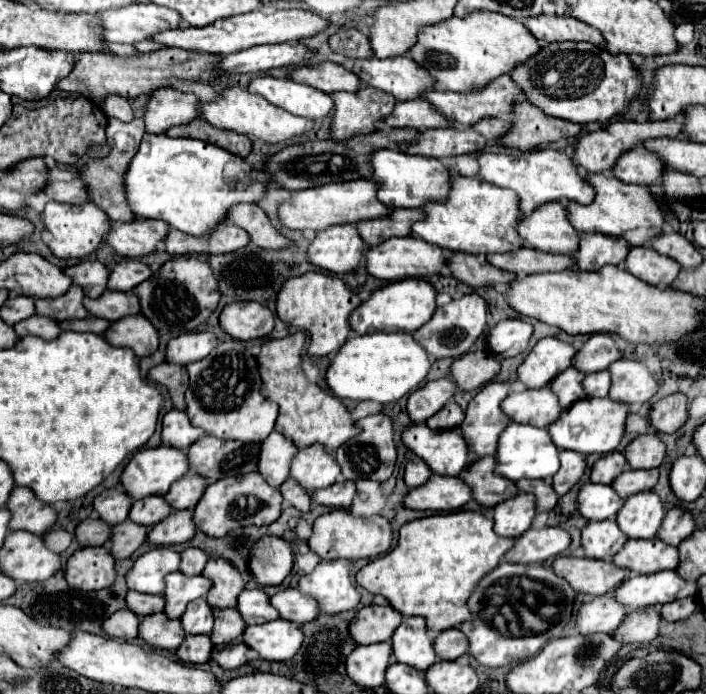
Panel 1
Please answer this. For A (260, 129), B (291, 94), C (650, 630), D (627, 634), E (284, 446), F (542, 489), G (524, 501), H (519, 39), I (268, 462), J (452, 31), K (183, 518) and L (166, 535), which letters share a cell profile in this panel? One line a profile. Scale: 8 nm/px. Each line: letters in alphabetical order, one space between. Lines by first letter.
A
B
C D
E I
F
G
H J
K L

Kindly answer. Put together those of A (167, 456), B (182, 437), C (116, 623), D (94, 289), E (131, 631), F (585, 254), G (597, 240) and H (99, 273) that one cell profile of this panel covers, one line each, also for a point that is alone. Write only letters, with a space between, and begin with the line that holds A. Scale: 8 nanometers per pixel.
A
B
C E
D H
F G

